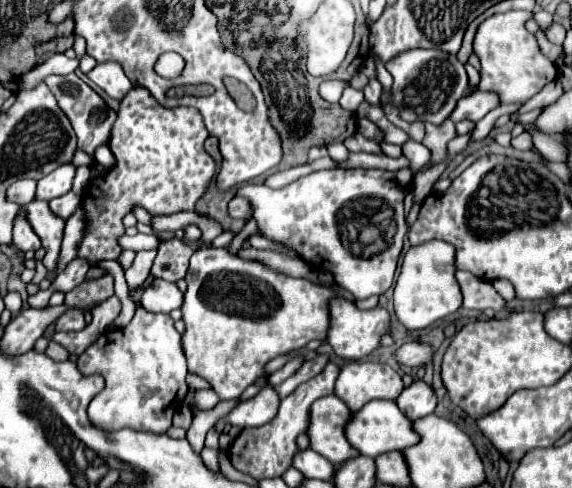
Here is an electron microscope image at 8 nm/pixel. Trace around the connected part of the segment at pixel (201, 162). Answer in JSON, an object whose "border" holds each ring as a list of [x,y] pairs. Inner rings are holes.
{"border":[[[114,61],[98,63],[88,73],[88,79],[110,97],[118,101],[122,99],[108,143],[116,157],[116,165],[104,177],[90,181],[82,197],[82,207],[86,209],[86,229],[78,257],[84,257],[96,265],[102,259],[116,259],[116,255],[120,255],[122,249],[118,245],[118,237],[124,235],[122,217],[130,213],[132,205],[142,205],[152,215],[194,211],[194,203],[204,195],[208,181],[214,175],[214,161],[202,147],[208,131],[198,109],[162,107],[156,99],[152,99],[152,95],[148,95],[148,91],[136,87],[132,89],[122,65]]]}

